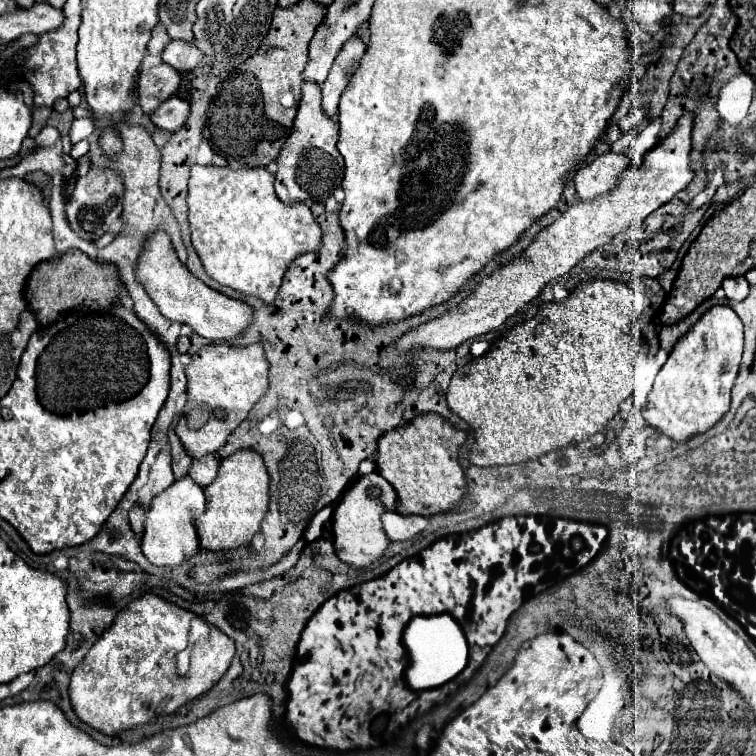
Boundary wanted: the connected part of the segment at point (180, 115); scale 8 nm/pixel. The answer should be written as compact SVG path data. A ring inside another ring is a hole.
M172 96L168 102L164 102L164 106L160 106L158 114L156 114L156 116L150 116L150 118L152 118L152 122L154 122L158 128L176 132L178 126L186 124L188 116L190 116L190 106L188 106L188 102Z

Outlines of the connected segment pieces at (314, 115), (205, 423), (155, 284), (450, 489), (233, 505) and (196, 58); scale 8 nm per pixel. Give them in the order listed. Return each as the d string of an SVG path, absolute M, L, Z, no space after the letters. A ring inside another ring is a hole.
M302 82L302 98L294 118L292 132L282 146L276 164L276 194L282 202L324 202L344 178L344 160L336 148L338 138L338 120L326 116L320 106L320 86L316 82Z
M212 344L202 348L198 354L192 356L192 364L186 366L186 378L188 378L188 402L184 406L184 412L178 420L176 434L180 436L184 448L192 458L200 458L204 454L216 454L220 446L224 446L228 434L248 416L248 412L254 408L254 404L266 394L268 390L268 362L264 356L262 344L250 344L250 346L228 346L228 344Z
M156 230L146 238L136 262L136 278L144 286L144 290L148 290L148 296L166 318L188 324L196 334L208 340L236 338L252 322L252 308L246 302L228 298L212 290L180 262L166 230Z
M436 412L418 414L410 422L382 434L376 442L376 472L396 490L396 510L400 514L434 516L448 512L466 492L464 472L458 464L458 448L466 432L452 426Z
M244 448L220 460L216 480L204 488L206 510L194 520L200 546L206 550L230 550L250 544L268 510L268 472L256 450Z
M174 40L162 54L162 62L174 66L178 72L194 72L202 66L204 52L198 50L192 42L184 40Z

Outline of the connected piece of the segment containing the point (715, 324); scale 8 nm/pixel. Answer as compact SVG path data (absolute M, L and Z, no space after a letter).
M712 306L678 342L668 362L658 372L644 408L646 424L654 426L674 442L684 442L694 434L712 428L730 408L730 390L734 386L744 348L744 324L738 314L726 306Z

